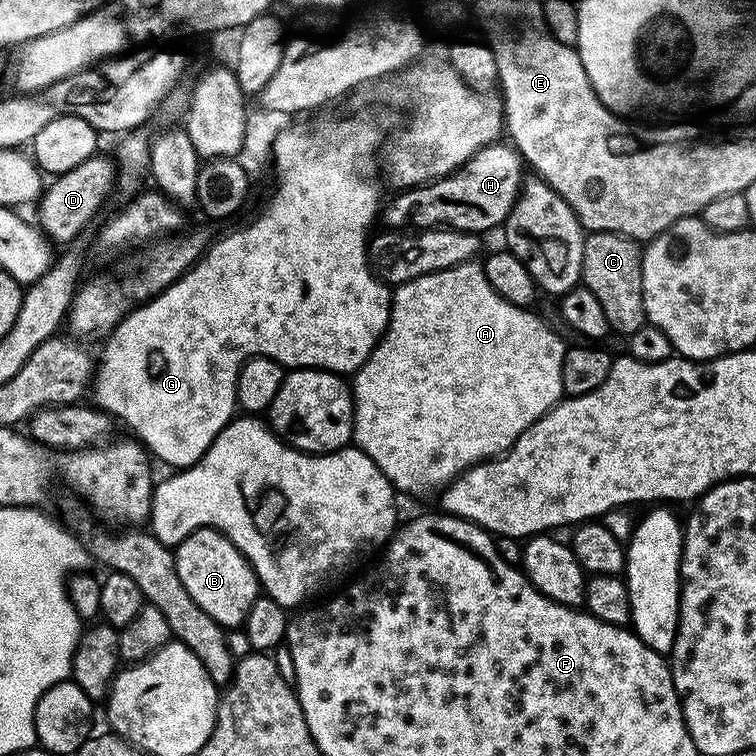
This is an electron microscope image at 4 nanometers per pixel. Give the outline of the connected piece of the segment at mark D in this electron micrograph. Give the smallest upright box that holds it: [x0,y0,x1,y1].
[38,154,118,245]

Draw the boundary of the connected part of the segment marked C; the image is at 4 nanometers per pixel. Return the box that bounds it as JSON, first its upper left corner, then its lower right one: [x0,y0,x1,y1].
[582,232,646,334]

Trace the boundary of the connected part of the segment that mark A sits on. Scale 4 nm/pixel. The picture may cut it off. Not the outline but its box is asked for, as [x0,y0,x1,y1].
[350,262,566,496]

